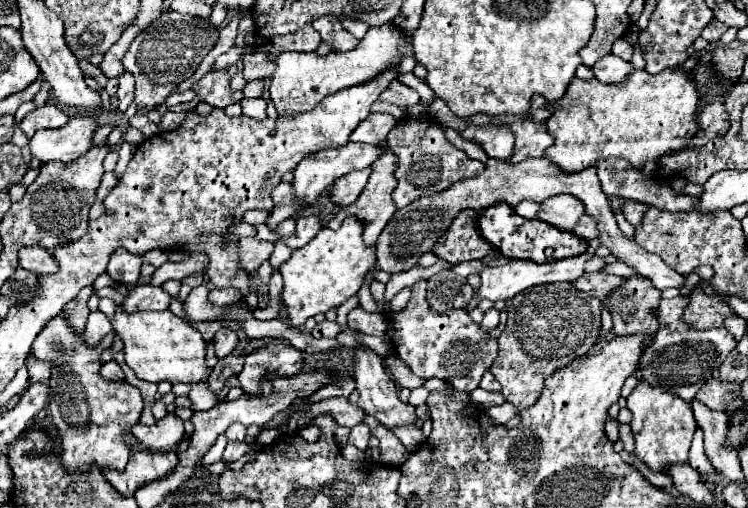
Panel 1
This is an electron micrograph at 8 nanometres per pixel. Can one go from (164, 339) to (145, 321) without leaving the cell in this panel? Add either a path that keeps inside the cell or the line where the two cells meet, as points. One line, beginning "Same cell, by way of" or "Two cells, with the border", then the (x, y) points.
Same cell, by way of (157, 326)

